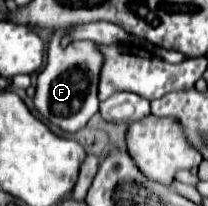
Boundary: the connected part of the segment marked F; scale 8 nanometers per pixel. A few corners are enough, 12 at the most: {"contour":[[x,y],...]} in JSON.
{"contour":[[55,30],[33,98],[43,120],[79,132],[93,116],[93,42]]}

